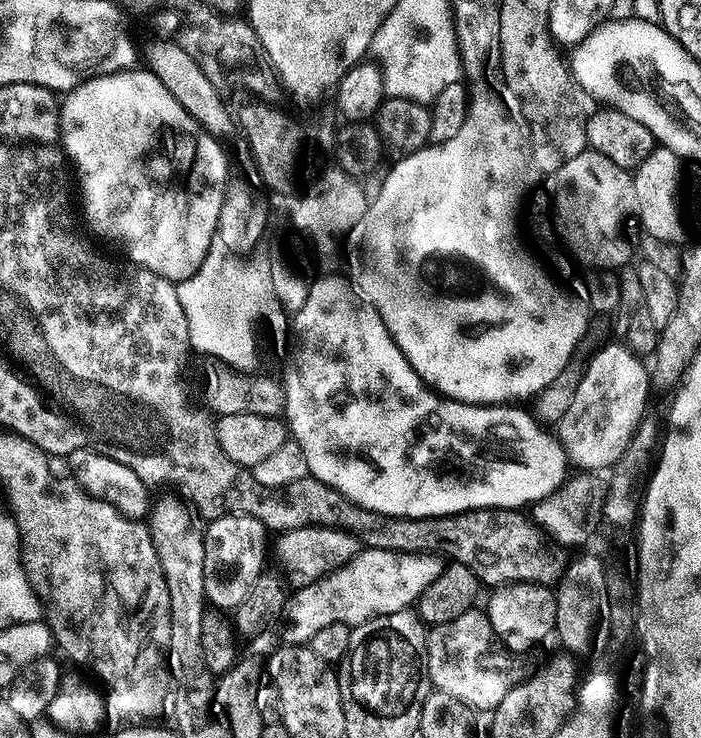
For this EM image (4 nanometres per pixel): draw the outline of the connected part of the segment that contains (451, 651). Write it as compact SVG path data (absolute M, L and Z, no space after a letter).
M478 608L459 615L452 622L433 625L428 632L425 664L435 691L466 701L473 711L495 711L503 698L526 678L517 653L495 647L498 637L487 613Z

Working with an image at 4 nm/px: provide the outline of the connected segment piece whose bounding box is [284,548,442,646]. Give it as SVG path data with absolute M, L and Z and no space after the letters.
M364 548L338 570L329 572L310 586L295 589L287 597L288 629L284 636L288 640L285 641L292 646L304 646L318 630L331 623L355 626L379 616L411 609L419 601L426 586L438 578L441 567L441 557L435 554Z

